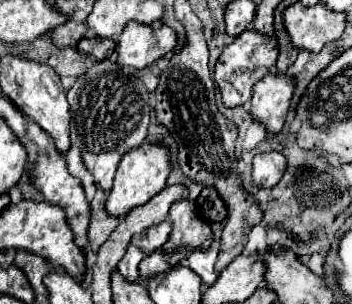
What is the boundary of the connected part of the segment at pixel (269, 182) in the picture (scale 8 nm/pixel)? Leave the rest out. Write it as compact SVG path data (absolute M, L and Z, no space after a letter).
M268 151L268 153L260 153L254 157L254 183L258 187L266 187L272 189L284 175L288 163L286 157L280 151Z

